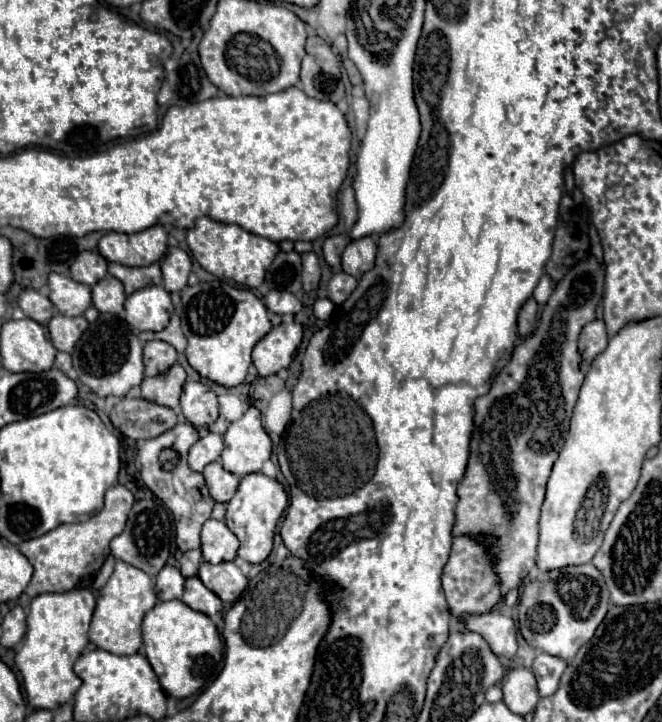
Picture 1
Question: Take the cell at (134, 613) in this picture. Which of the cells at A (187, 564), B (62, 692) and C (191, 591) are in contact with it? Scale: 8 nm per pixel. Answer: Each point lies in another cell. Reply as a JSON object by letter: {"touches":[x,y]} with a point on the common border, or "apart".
{"A":"apart","B":{"touches":[90,621]},"C":"apart"}

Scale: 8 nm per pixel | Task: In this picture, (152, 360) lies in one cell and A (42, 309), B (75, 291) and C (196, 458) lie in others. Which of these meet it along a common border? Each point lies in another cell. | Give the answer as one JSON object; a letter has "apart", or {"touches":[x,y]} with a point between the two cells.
{"A":"apart","B":"apart","C":"apart"}

